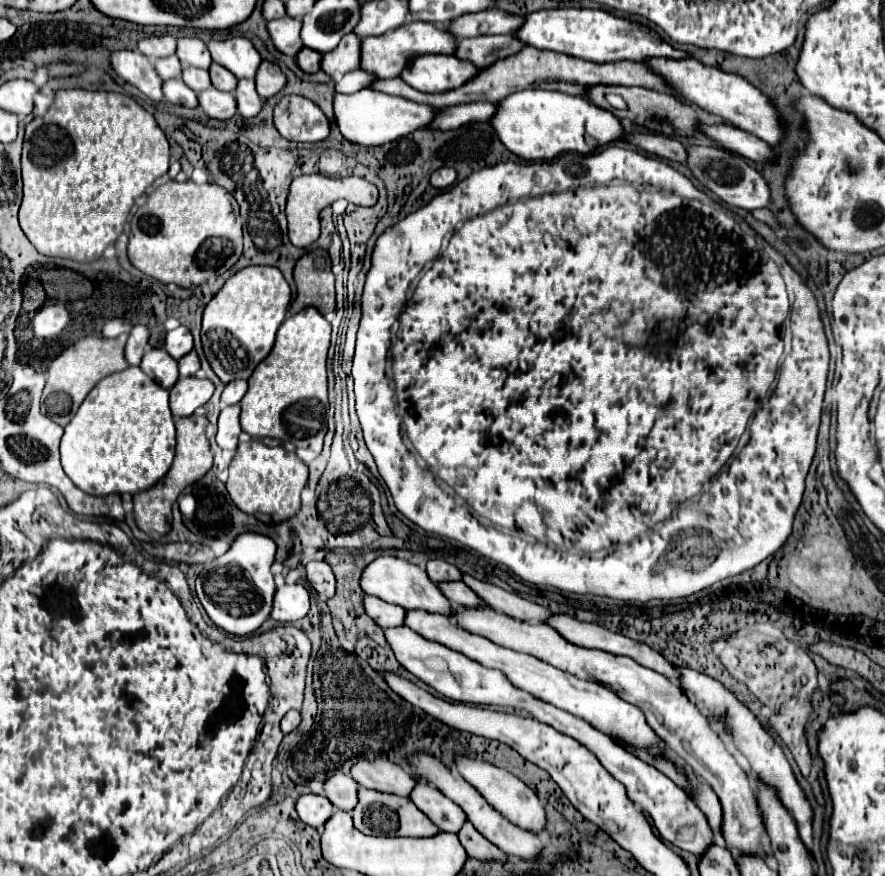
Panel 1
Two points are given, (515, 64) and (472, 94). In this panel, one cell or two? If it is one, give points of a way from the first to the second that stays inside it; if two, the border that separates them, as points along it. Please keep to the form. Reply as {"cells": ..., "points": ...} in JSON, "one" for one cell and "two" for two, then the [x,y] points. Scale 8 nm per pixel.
{"cells":"one","points":[[472,91]]}

